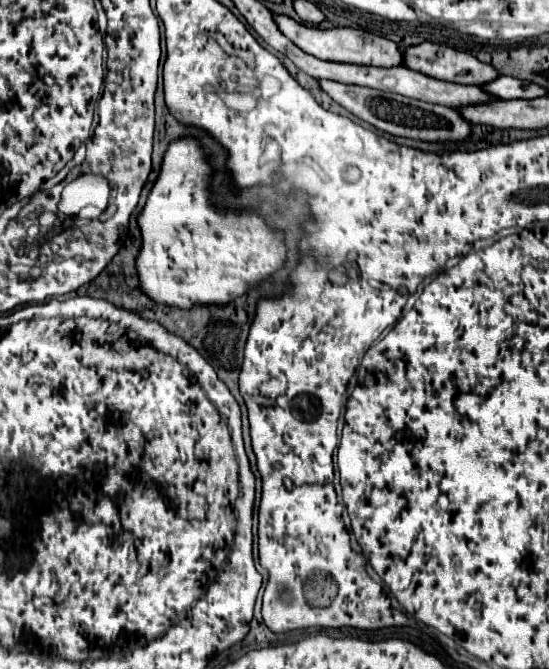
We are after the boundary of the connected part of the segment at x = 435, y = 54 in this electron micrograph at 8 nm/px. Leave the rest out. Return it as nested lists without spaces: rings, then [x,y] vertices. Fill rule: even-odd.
[[[434,42],[406,46],[402,48],[402,58],[406,58],[406,66],[416,72],[458,84],[480,86],[498,76],[490,64],[478,62],[466,52]]]

